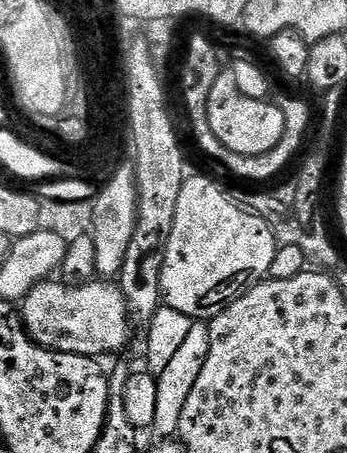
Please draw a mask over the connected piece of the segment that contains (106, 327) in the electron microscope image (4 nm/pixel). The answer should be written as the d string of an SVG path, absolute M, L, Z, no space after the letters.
M57 278L44 280L26 294L19 315L29 337L53 352L102 358L129 344L129 307L120 287L113 282L71 285Z

